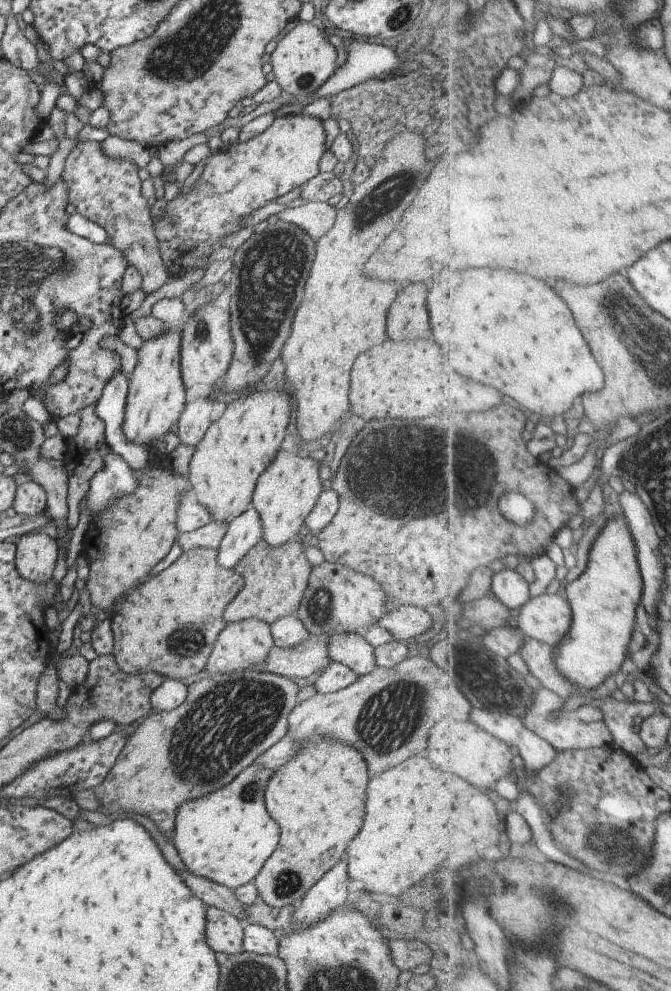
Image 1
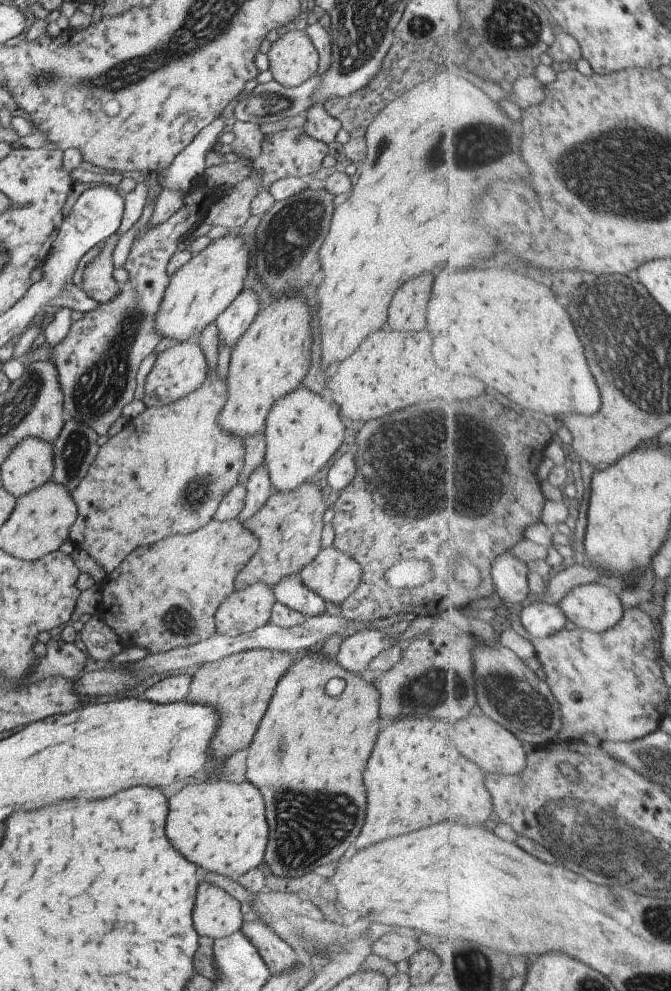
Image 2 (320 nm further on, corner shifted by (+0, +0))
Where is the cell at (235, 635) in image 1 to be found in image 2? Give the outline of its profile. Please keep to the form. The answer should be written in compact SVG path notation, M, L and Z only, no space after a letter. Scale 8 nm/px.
M262 582L233 590L217 608L214 630L227 636L255 630L268 621L274 602L272 589Z

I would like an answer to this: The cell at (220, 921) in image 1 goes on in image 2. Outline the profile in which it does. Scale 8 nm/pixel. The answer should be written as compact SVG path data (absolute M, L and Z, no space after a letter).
M200 881L191 912L193 928L198 936L220 939L240 930L244 921L239 904L221 887Z

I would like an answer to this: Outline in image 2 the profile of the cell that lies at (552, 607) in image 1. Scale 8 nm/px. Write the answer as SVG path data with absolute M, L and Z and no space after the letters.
M599 583L574 588L559 606L568 620L578 628L596 633L612 629L624 617L619 596L611 588Z

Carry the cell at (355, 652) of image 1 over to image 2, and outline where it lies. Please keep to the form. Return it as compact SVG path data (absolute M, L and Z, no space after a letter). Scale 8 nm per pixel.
M297 574L282 578L271 589L275 601L302 612L306 618L315 617L323 610L324 600L315 591L309 590Z

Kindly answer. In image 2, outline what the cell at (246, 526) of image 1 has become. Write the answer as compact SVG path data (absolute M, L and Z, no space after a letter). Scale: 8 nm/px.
M263 461L247 475L243 485L246 490L244 505L241 509L241 514L237 515L241 522L249 518L273 492L273 486L268 477L268 470Z

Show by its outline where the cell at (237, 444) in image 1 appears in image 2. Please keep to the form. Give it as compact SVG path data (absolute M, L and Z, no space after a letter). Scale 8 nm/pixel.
M281 295L269 301L264 308L258 310L246 331L239 336L230 350L226 374L226 401L218 414L218 425L225 429L226 433L233 433L241 438L249 433L263 431L270 406L278 398L297 388L297 384L307 374L309 360L311 360L311 326L309 326L309 306L305 304L303 296Z

